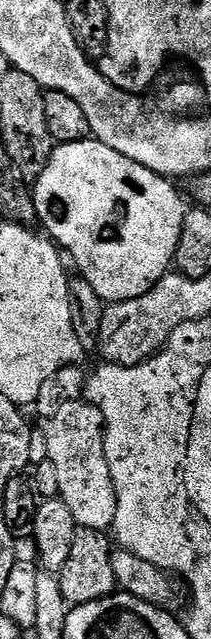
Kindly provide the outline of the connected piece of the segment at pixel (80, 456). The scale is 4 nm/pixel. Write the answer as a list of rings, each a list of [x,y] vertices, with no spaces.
[[[75,400],[64,404],[56,416],[45,419],[43,426],[45,457],[56,468],[60,483],[58,497],[68,504],[81,529],[109,531],[116,520],[116,488],[104,452],[106,421],[100,408],[85,400]]]

